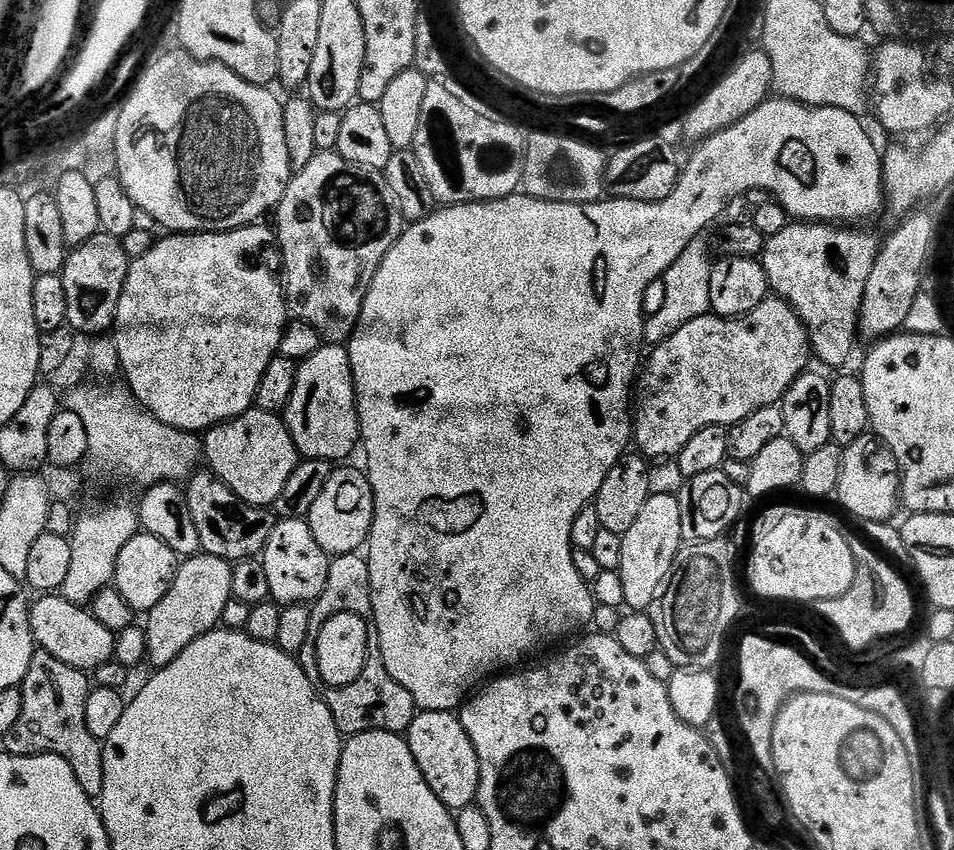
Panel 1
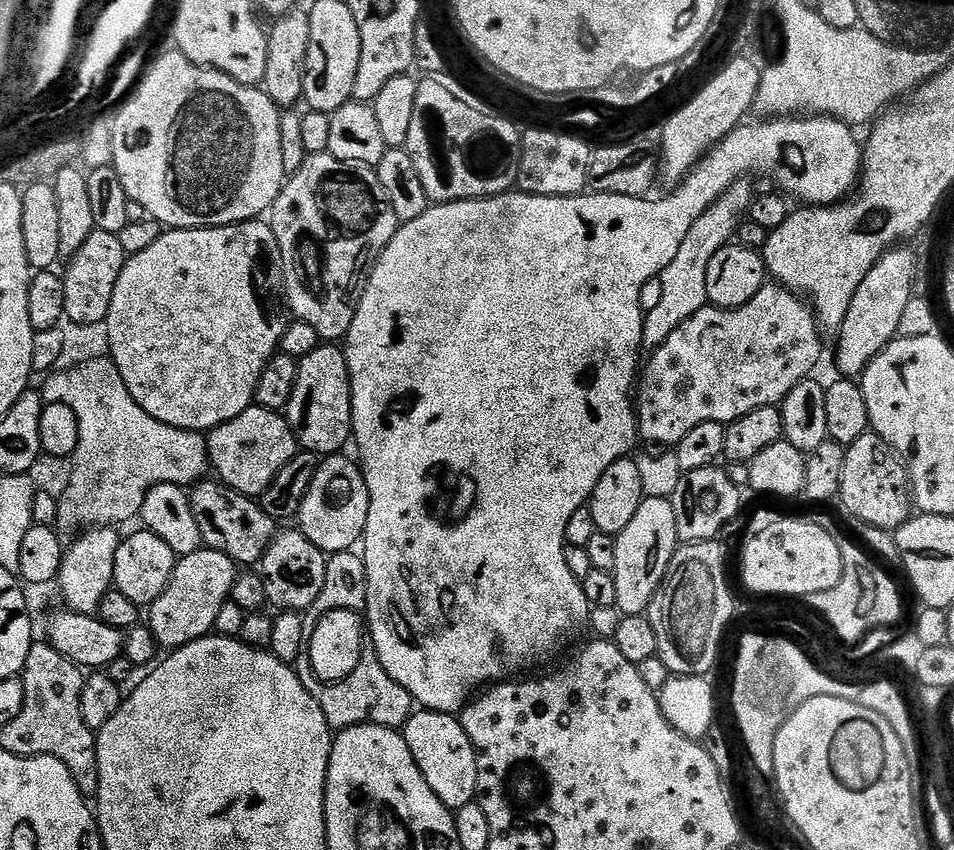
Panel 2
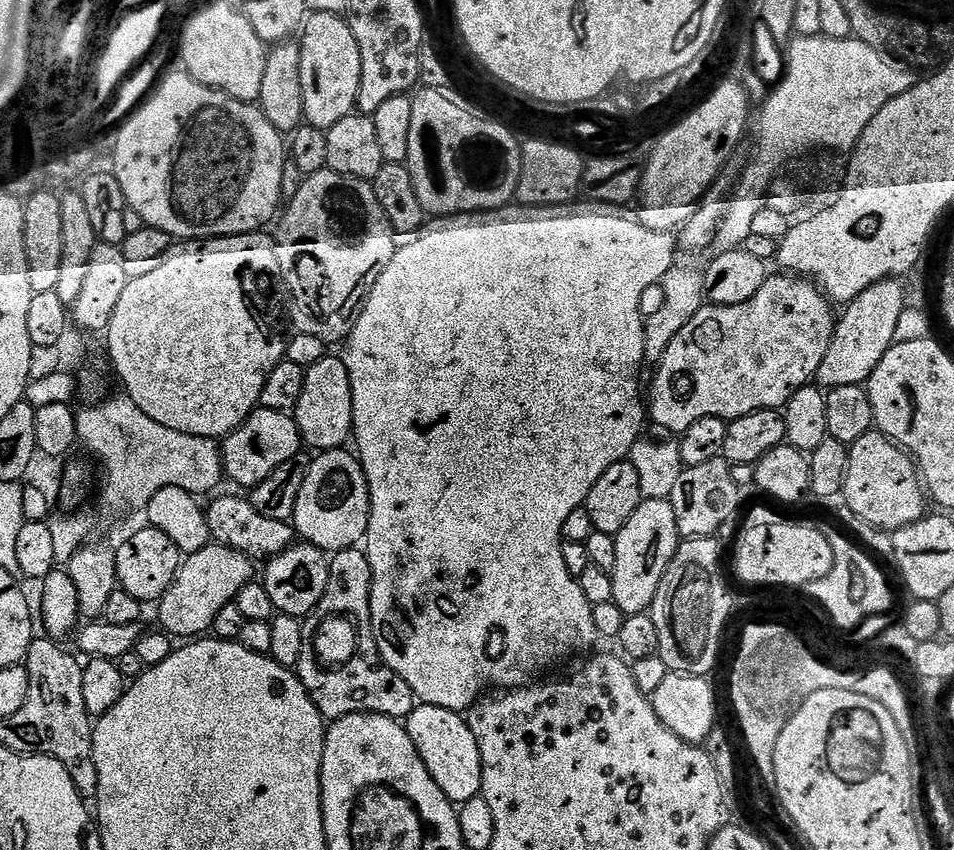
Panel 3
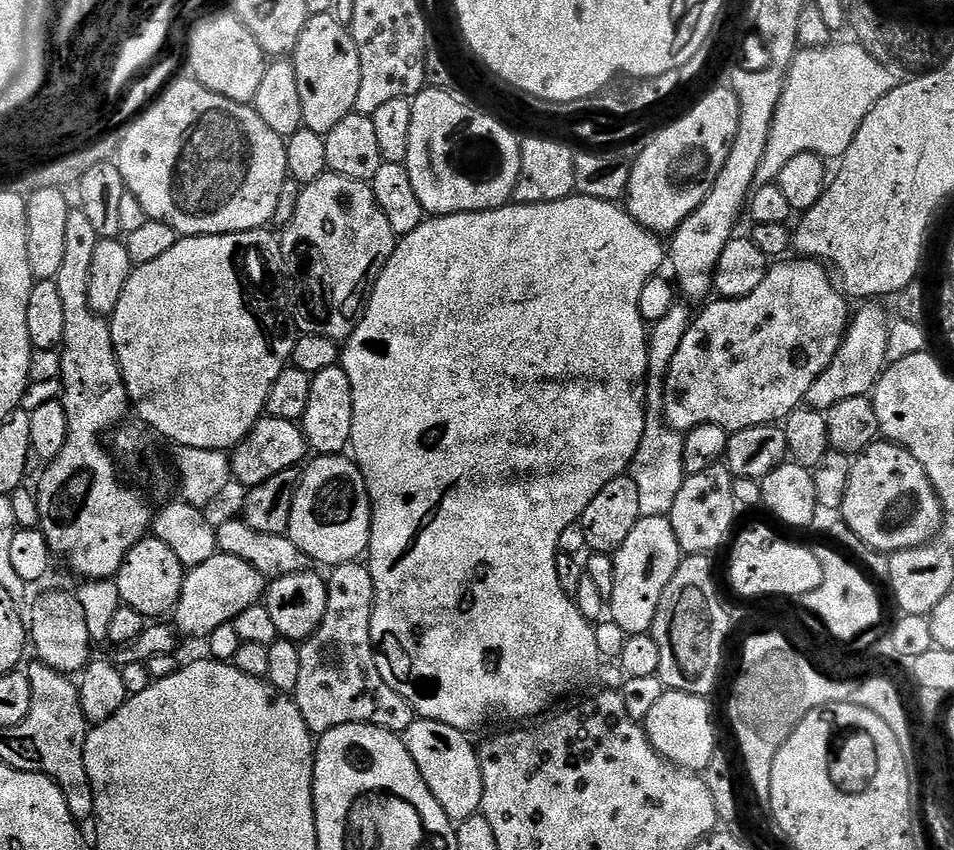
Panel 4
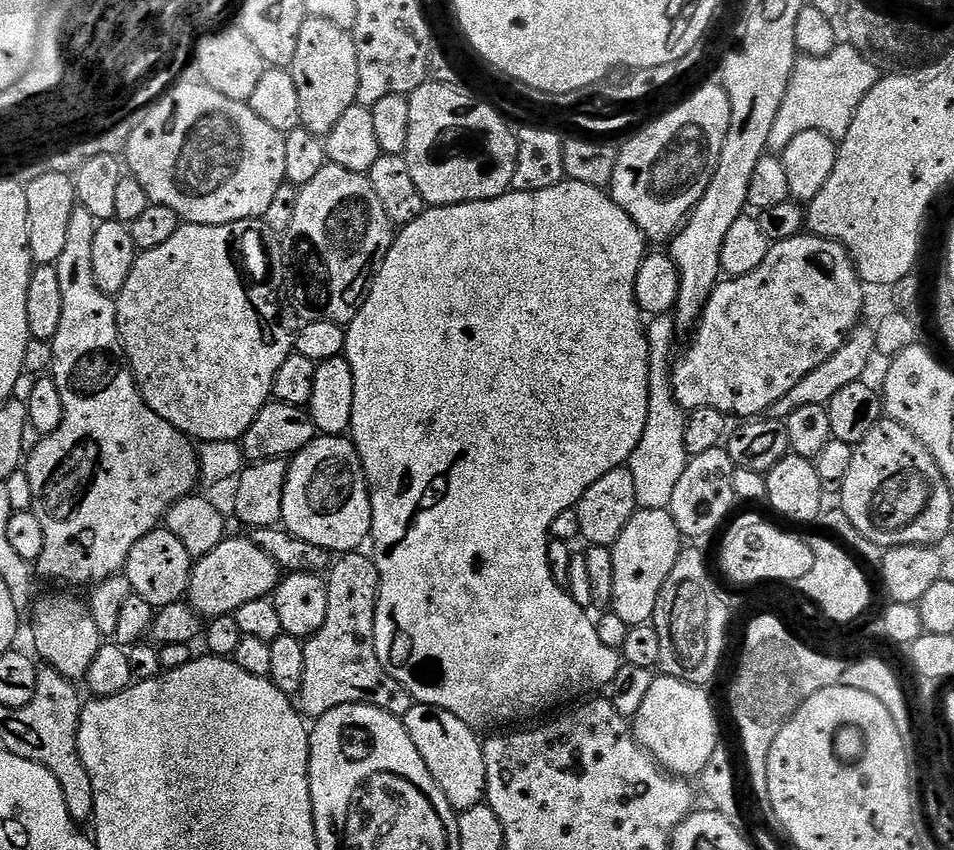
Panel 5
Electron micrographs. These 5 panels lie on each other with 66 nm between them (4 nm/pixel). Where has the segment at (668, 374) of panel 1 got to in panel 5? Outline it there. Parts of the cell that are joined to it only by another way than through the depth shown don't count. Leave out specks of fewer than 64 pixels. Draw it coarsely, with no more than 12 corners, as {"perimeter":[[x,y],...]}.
{"perimeter":[[843,251],[717,283],[672,390],[760,418],[857,331]]}

